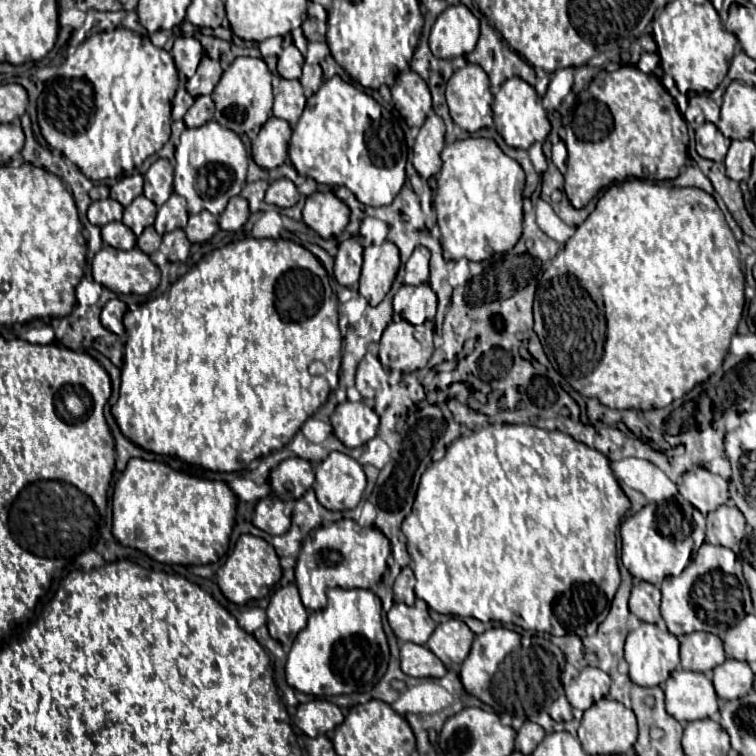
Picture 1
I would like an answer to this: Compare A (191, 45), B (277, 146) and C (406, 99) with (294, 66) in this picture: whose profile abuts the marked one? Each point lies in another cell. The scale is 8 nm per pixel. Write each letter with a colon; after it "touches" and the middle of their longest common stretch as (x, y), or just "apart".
A: apart
B: apart
C: apart

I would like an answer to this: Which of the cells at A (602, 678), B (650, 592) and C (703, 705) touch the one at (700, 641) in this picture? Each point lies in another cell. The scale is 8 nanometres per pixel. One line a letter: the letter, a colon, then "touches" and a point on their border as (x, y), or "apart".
A: apart
B: apart
C: touches (698, 671)

